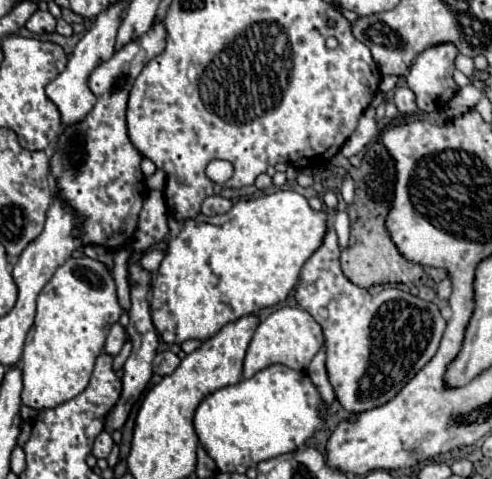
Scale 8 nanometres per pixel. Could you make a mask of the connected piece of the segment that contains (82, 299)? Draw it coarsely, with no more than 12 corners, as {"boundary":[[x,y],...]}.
{"boundary":[[70,257],[38,295],[20,371],[40,411],[80,395],[122,315],[110,269]]}

